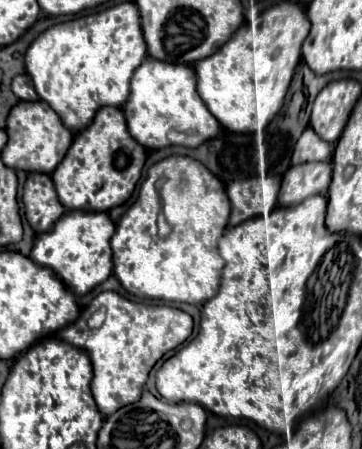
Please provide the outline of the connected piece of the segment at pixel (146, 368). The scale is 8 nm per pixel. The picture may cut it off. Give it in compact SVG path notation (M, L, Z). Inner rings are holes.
M114 291L100 293L90 307L86 307L80 319L64 327L58 337L78 349L84 349L92 363L92 395L98 411L108 417L112 411L136 403L146 385L150 369L162 359L168 351L182 345L192 333L192 317L180 309L166 305L144 305L120 297ZM100 307L106 309L106 321L100 329L90 329L86 321Z

